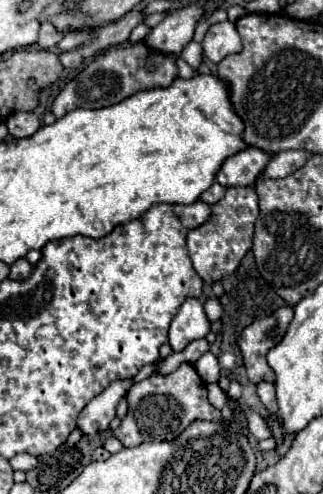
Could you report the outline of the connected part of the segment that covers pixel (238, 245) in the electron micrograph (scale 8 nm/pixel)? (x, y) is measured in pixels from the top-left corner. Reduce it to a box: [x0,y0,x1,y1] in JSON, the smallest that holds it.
[188,187,258,283]

